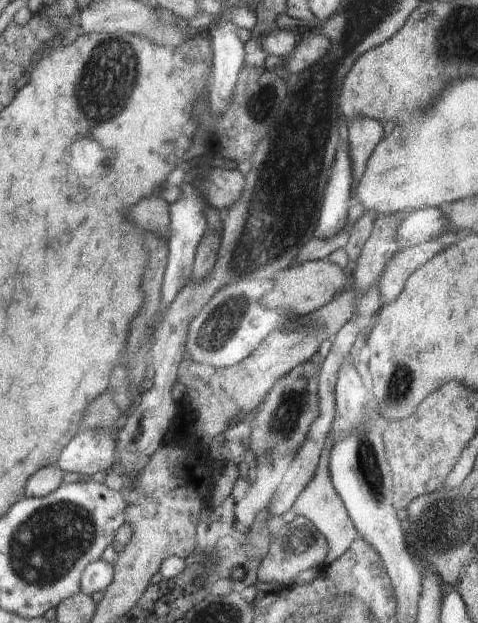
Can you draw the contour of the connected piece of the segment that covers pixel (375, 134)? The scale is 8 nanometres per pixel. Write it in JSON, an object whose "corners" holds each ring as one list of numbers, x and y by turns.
{"corners":[[358,120,348,124,349,132,349,157,353,167,353,187,356,187,364,174,366,160,374,152,374,146,382,140,384,128,376,120]]}

